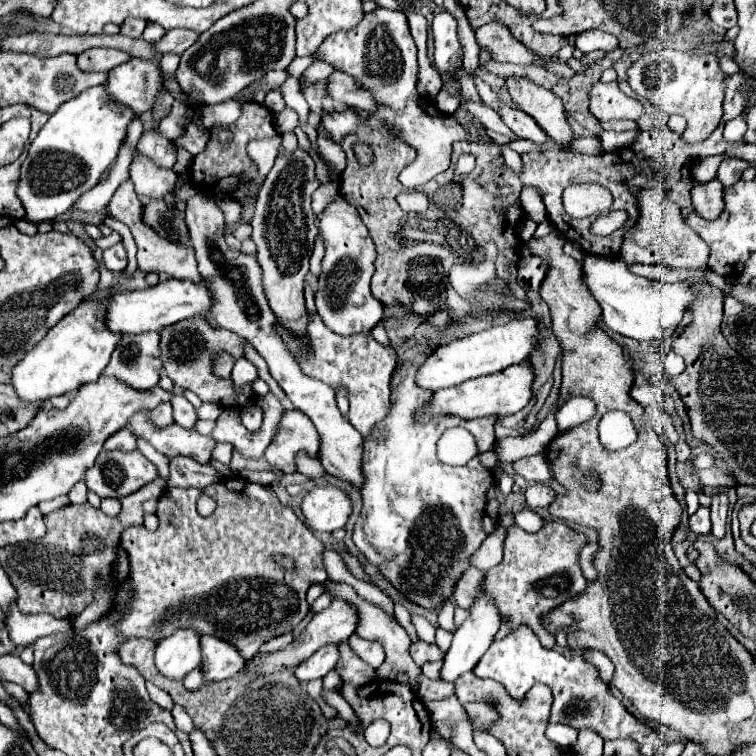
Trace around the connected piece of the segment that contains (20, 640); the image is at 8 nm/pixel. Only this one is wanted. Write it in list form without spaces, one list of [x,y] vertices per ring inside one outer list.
[[[11,604],[11,608],[7,610],[5,626],[9,630],[9,638],[15,640],[17,650],[33,644],[37,638],[66,632],[72,627],[68,619],[56,619],[46,613],[21,614],[17,604]]]

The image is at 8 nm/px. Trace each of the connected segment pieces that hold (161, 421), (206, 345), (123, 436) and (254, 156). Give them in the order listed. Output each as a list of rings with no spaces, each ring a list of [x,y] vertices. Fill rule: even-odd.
[[[169,402],[159,404],[155,410],[151,410],[151,414],[153,414],[153,422],[159,424],[159,426],[173,424],[173,412],[171,412],[171,404]]]
[[[185,320],[179,324],[173,324],[169,328],[163,328],[161,332],[161,360],[165,366],[165,374],[173,380],[173,384],[179,390],[191,390],[195,392],[203,402],[213,402],[219,406],[229,406],[229,400],[233,398],[231,380],[221,380],[213,376],[213,360],[211,356],[219,350],[227,350],[235,358],[243,356],[243,344],[245,340],[235,336],[229,330],[213,328],[205,320]]]
[[[121,428],[119,432],[115,432],[111,438],[107,438],[105,448],[107,450],[123,450],[123,452],[131,452],[135,450],[135,434],[129,428]]]
[[[275,134],[273,138],[251,140],[247,144],[247,154],[259,168],[259,184],[265,180],[269,168],[273,166],[273,160],[279,154],[279,146],[281,146],[281,134]]]

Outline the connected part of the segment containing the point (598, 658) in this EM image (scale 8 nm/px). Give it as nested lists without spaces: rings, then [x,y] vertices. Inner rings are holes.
[[[587,650],[587,652],[583,652],[583,656],[585,656],[587,662],[591,662],[597,668],[597,672],[599,672],[605,684],[611,684],[611,676],[615,672],[611,660],[603,652],[599,652],[599,650]]]

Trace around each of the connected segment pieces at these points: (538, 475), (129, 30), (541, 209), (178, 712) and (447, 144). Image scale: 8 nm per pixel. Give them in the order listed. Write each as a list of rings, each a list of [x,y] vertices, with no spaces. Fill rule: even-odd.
[[[537,454],[537,456],[527,456],[521,458],[513,464],[513,468],[527,480],[531,482],[551,482],[553,480],[553,472],[551,472],[551,464],[547,462],[545,454]]]
[[[127,18],[125,24],[121,26],[121,34],[123,34],[123,36],[131,36],[131,38],[141,38],[141,34],[143,34],[143,30],[145,30],[147,24],[149,24],[147,20]]]
[[[525,187],[521,191],[521,203],[525,215],[537,224],[547,219],[547,213],[541,195],[536,188]]]
[[[175,706],[171,714],[173,714],[173,720],[175,720],[175,726],[177,726],[181,732],[191,734],[191,730],[193,730],[193,722],[189,720],[189,714],[183,712],[181,706]]]
[[[379,8],[371,14],[365,14],[365,18],[361,20],[361,24],[349,32],[337,32],[333,36],[327,38],[327,42],[323,42],[317,50],[319,60],[329,62],[333,68],[339,68],[343,72],[347,72],[349,76],[353,76],[363,88],[367,88],[377,100],[379,100],[379,110],[371,114],[369,118],[369,126],[379,128],[383,124],[393,126],[401,132],[401,140],[407,142],[409,146],[417,148],[417,188],[421,188],[423,184],[427,184],[431,178],[435,178],[439,172],[447,170],[449,160],[451,160],[451,146],[457,140],[467,140],[473,142],[469,132],[453,118],[453,116],[445,116],[437,110],[433,110],[431,106],[431,114],[427,110],[427,102],[423,102],[423,98],[419,96],[415,84],[417,84],[417,48],[413,42],[413,36],[409,32],[407,26],[407,18],[401,12],[393,12],[387,8]]]

